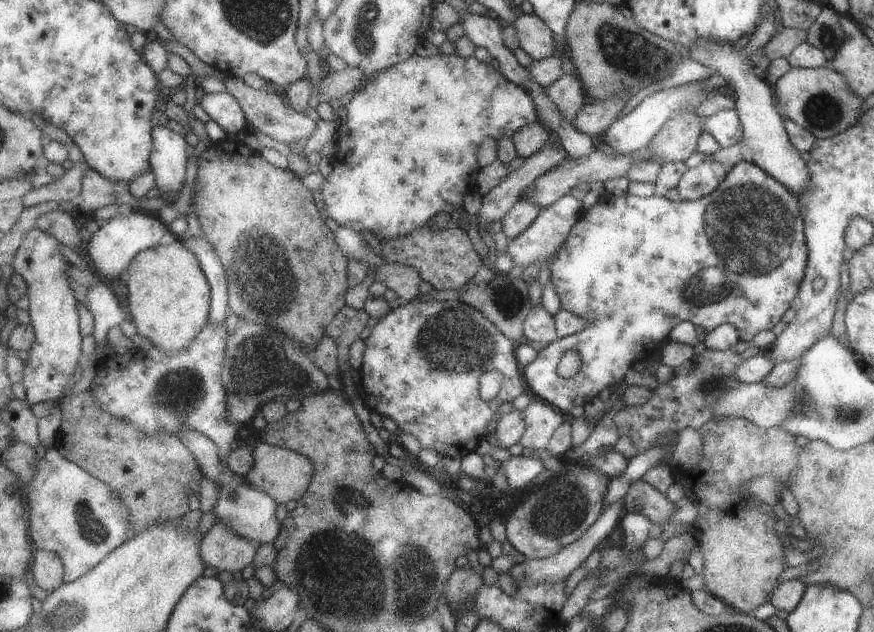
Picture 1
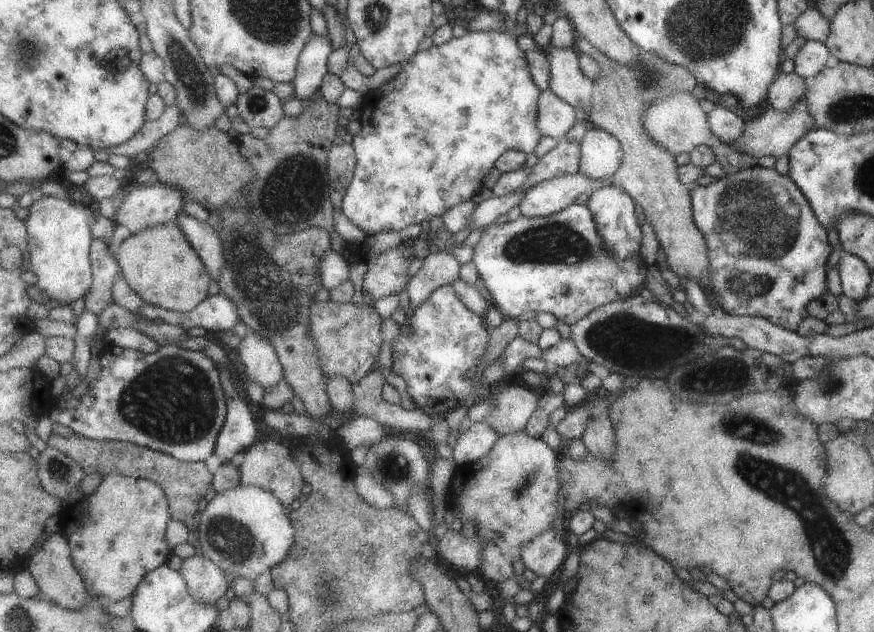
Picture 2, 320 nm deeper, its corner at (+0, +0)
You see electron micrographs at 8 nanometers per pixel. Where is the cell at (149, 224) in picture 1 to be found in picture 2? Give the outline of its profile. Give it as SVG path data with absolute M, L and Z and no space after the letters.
M159 181L154 182L152 185L141 184L124 196L115 215L115 221L117 224L129 226L131 232L139 232L143 228L151 228L151 226L157 226L157 224L167 224L175 221L177 216L183 212L186 202L185 193L181 189L164 185Z

